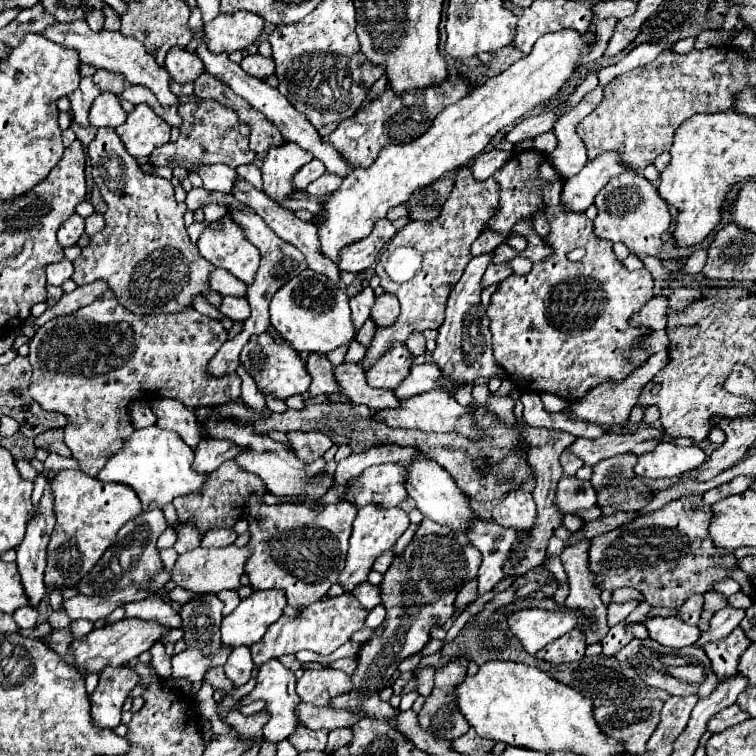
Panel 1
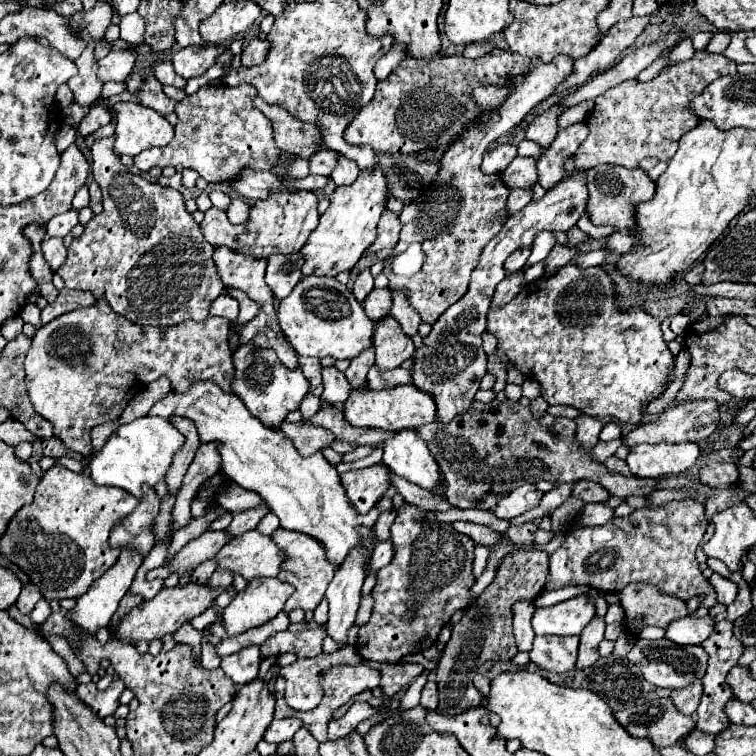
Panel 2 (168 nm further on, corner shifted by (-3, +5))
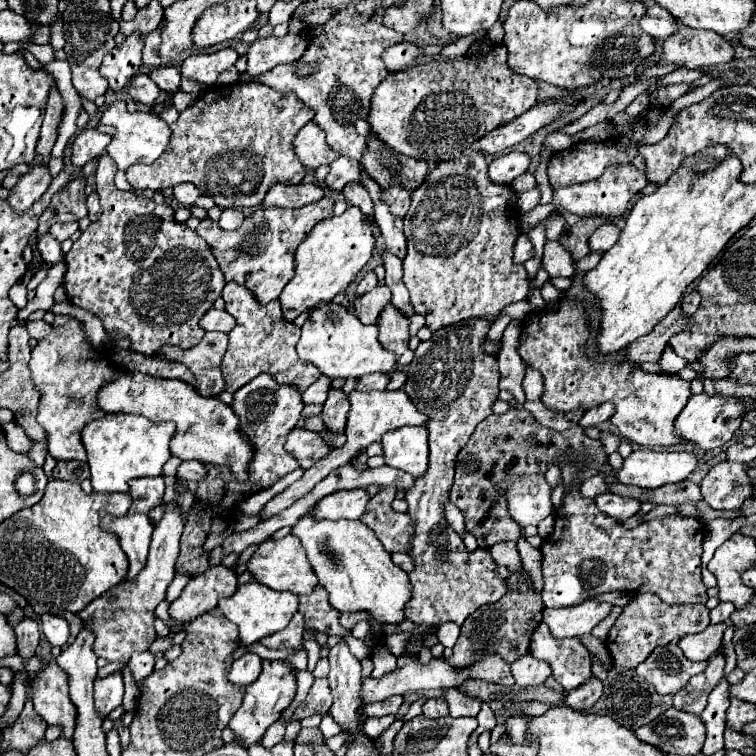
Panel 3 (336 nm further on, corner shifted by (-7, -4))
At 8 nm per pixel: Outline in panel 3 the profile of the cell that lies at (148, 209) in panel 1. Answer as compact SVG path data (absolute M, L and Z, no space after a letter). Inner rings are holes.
M104 154L96 168L96 190L100 194L102 216L82 232L82 236L72 244L70 252L64 258L68 266L68 272L64 276L68 300L96 314L104 322L106 332L128 336L132 340L132 350L146 356L154 356L162 344L192 348L206 334L206 330L200 326L200 318L214 306L214 300L222 294L224 274L208 244L184 222L176 222L174 210L168 204L156 204L154 200L136 196L134 192L118 190L114 186L116 172L118 168L114 160Z

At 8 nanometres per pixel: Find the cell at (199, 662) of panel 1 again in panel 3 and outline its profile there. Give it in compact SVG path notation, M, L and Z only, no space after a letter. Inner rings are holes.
M296 612L284 630L280 630L272 636L266 636L264 640L260 640L260 644L266 648L272 648L272 650L302 648L304 646L304 616L300 616L300 612Z

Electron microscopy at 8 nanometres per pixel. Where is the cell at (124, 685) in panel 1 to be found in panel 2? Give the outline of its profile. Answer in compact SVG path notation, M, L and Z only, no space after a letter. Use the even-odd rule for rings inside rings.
M120 679L112 681L110 687L106 691L98 691L94 683L88 683L88 685L78 685L76 687L76 695L80 699L84 699L86 705L92 707L92 711L98 715L98 717L106 717L106 715L112 715L118 707L118 697L120 693L124 691L124 683Z

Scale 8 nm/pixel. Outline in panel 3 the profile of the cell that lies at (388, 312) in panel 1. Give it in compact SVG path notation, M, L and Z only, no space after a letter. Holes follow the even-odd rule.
M376 286L372 292L356 298L356 316L362 320L362 324L376 324L380 312L386 308L386 304L390 304L390 298L392 294L386 286Z

